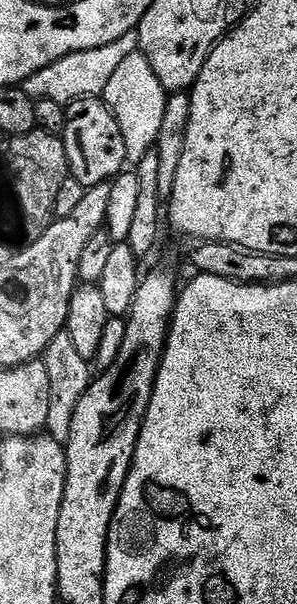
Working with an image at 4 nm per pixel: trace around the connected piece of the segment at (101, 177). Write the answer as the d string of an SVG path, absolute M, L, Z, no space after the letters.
M79 96L65 105L66 126L60 135L66 147L66 162L69 175L84 186L102 184L113 179L127 167L124 136L120 132L113 111L105 100L98 96Z

